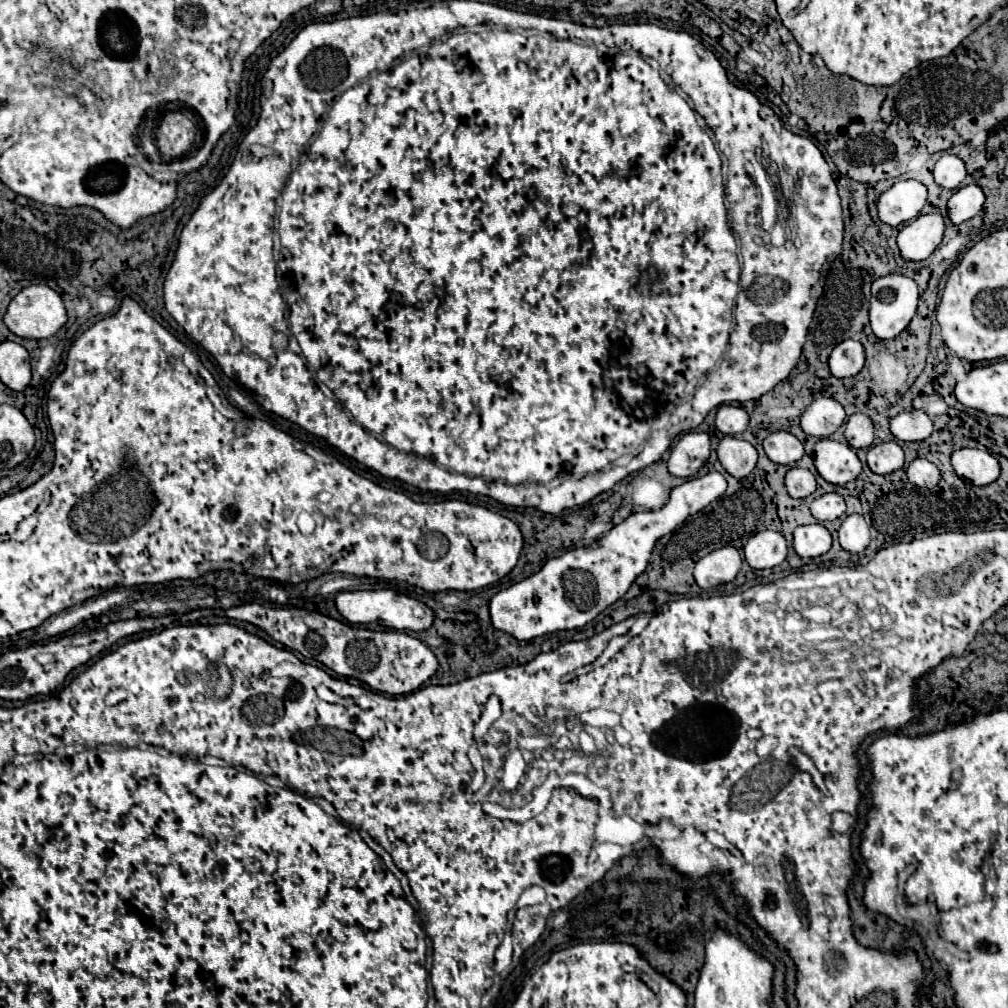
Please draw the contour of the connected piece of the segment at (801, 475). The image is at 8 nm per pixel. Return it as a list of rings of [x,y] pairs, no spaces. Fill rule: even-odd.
[[[791,468],[785,476],[785,486],[793,498],[807,498],[817,488],[815,476],[805,468]]]

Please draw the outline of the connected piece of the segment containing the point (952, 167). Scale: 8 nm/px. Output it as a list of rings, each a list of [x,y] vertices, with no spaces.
[[[943,154],[937,160],[935,170],[933,170],[935,184],[941,188],[947,188],[947,190],[957,190],[963,184],[965,176],[967,176],[967,172],[965,172],[963,160],[953,154]]]

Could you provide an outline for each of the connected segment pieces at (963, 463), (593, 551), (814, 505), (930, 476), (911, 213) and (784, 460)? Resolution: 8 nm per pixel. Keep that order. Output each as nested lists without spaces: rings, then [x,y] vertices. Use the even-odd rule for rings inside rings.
[[[961,448],[951,456],[953,470],[959,478],[973,486],[987,486],[999,478],[999,462],[995,456],[975,448]]]
[[[719,472],[687,480],[671,490],[671,498],[661,510],[631,514],[593,544],[547,560],[537,574],[497,592],[491,598],[489,610],[493,626],[517,640],[531,640],[551,632],[583,628],[629,590],[635,578],[647,568],[653,546],[663,534],[669,534],[687,516],[697,514],[707,504],[723,496],[725,488],[727,482]]]
[[[823,494],[821,498],[811,502],[811,514],[823,522],[823,520],[837,520],[845,516],[845,504],[839,494]]]
[[[917,458],[907,466],[907,478],[911,484],[919,486],[919,488],[935,488],[941,474],[939,468],[935,464],[931,464],[925,458]]]
[[[917,180],[895,182],[877,200],[879,220],[889,226],[899,226],[901,222],[915,220],[927,200],[927,188]]]
[[[773,432],[763,440],[763,448],[771,462],[775,464],[795,464],[803,456],[803,444],[789,432]]]

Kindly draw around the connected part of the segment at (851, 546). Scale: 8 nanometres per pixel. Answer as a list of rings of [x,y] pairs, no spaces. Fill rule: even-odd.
[[[851,514],[843,520],[841,528],[839,528],[839,544],[843,550],[859,554],[869,546],[871,538],[869,538],[869,526],[865,524],[863,516],[859,514]]]

